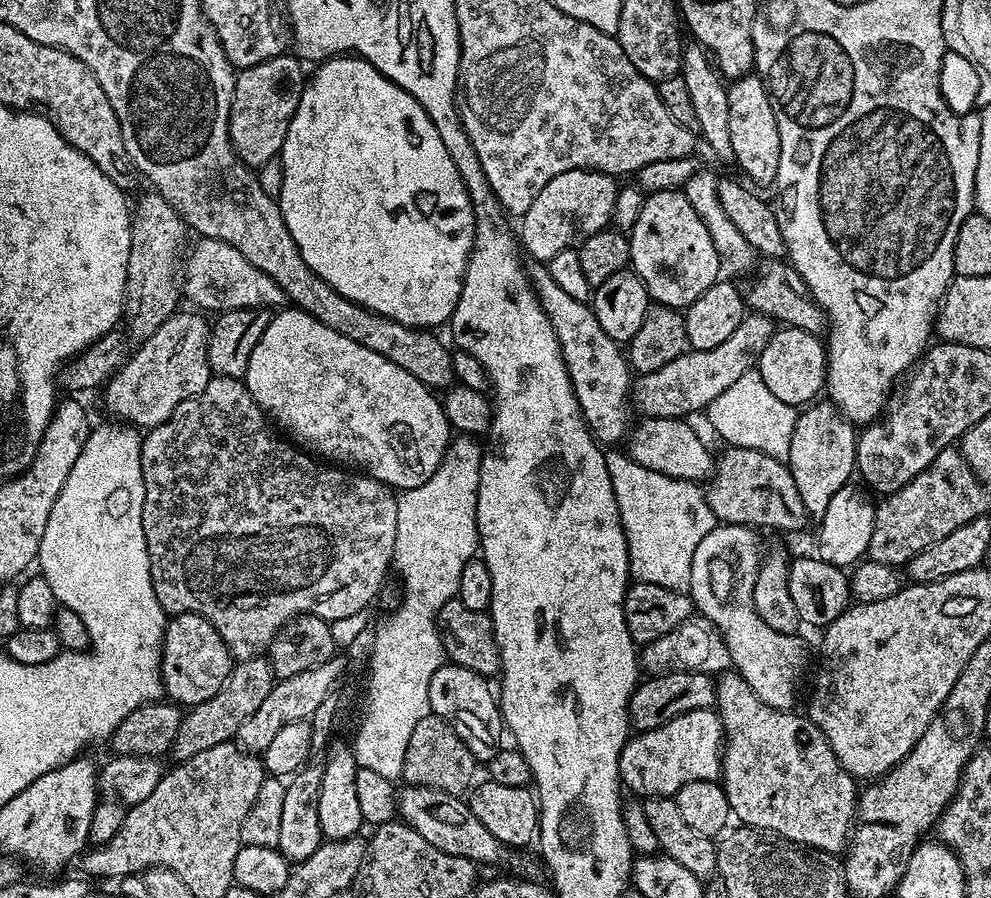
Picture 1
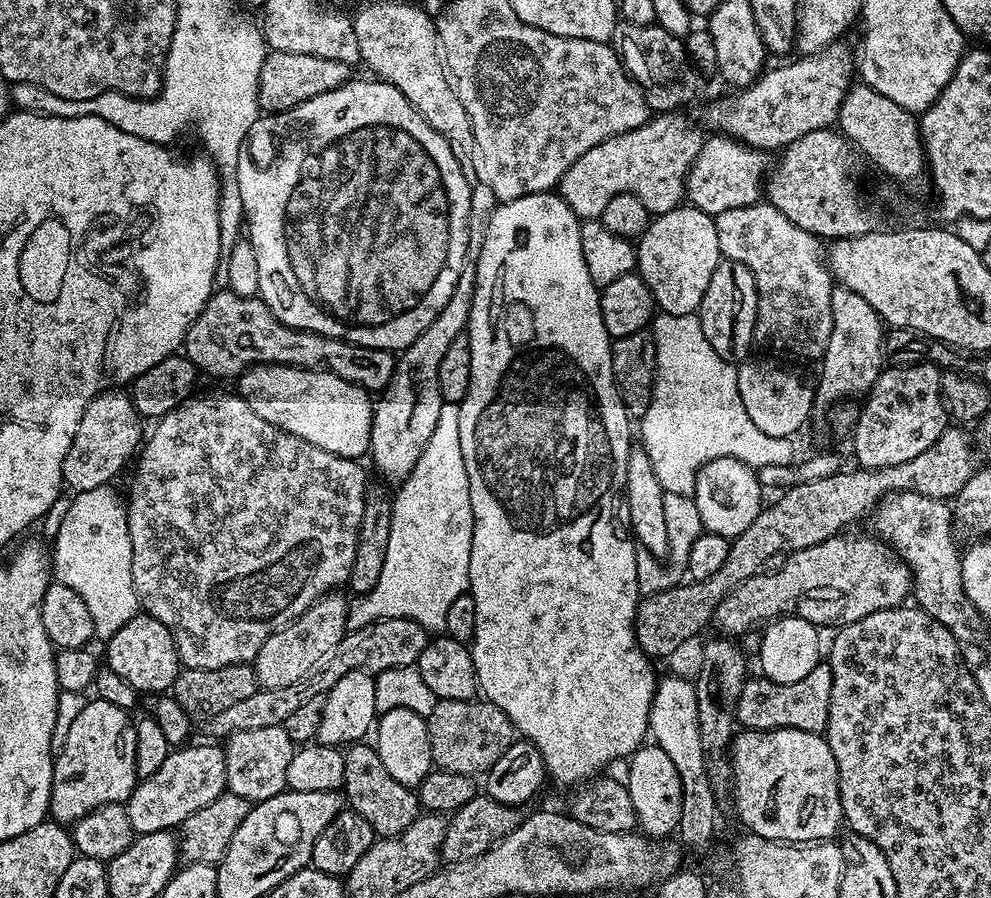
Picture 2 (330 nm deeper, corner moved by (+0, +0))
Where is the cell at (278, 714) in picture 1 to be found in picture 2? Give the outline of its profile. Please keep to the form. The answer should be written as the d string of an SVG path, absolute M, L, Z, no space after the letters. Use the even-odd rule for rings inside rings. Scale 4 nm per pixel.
M219 743L180 746L169 751L166 762L154 774L143 777L126 802L133 833L166 832L179 829L194 810L202 810L226 790L224 750Z

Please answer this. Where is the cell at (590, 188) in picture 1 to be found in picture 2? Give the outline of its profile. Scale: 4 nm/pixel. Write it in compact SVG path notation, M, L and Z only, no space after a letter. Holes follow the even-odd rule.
M679 111L665 112L656 114L649 119L647 124L638 126L626 134L618 134L614 138L606 138L594 150L586 150L570 170L560 179L558 185L558 194L574 210L574 214L581 221L599 220L602 210L606 210L606 205L610 203L610 198L618 198L618 194L634 194L634 198L642 198L642 206L653 217L666 214L670 210L681 207L686 193L684 184L688 181L688 171L690 166L700 153L700 148L704 144L705 137L700 136L700 132L687 120L680 116Z

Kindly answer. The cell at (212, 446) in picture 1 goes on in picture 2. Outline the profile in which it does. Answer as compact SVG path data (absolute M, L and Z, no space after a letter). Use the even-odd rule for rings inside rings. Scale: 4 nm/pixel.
M220 392L217 396L198 396L155 421L156 429L149 440L147 437L143 441L135 461L136 477L132 480L132 494L126 498L126 511L132 543L132 581L136 598L139 607L147 615L158 618L158 622L170 630L184 668L218 670L222 666L252 664L254 661L259 687L294 686L294 682L306 678L306 674L314 670L315 664L321 658L326 658L334 646L338 646L348 631L346 614L349 597L339 596L336 592L324 595L335 584L347 585L348 575L354 566L354 550L358 546L358 530L362 526L362 510L366 506L370 481L359 459L351 460L330 454L294 434L274 427L270 422L258 418L258 414L254 414L254 410L250 410L250 406L238 394L232 393L231 396L228 392Z

